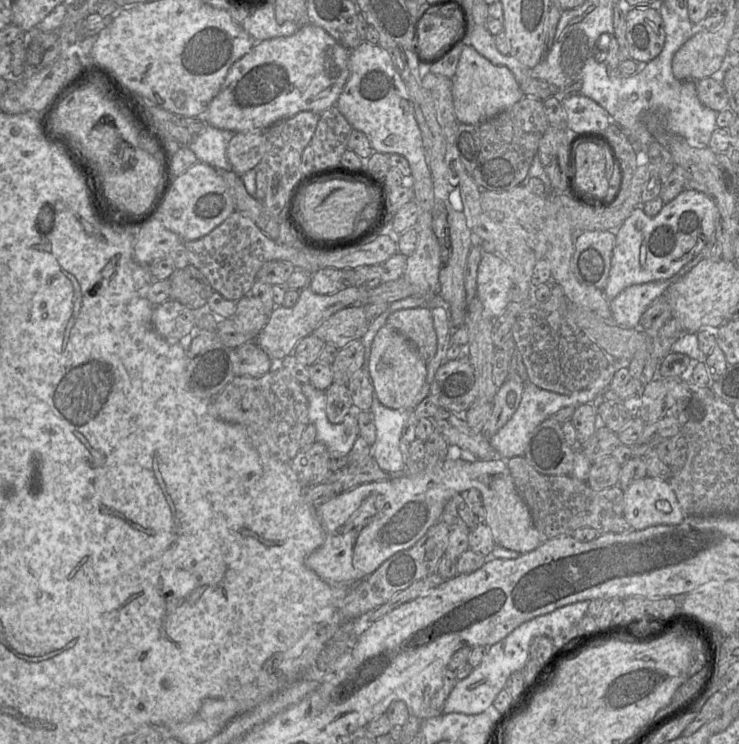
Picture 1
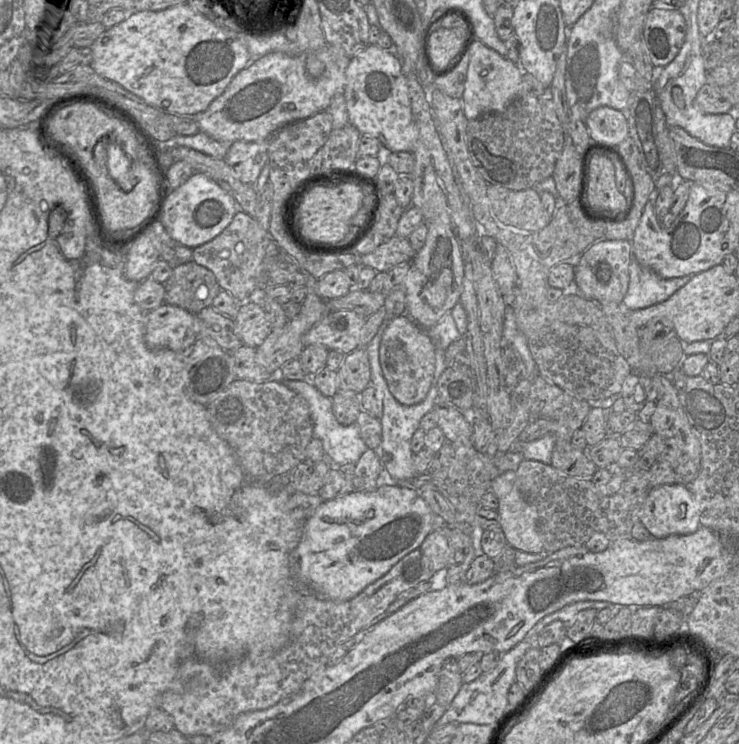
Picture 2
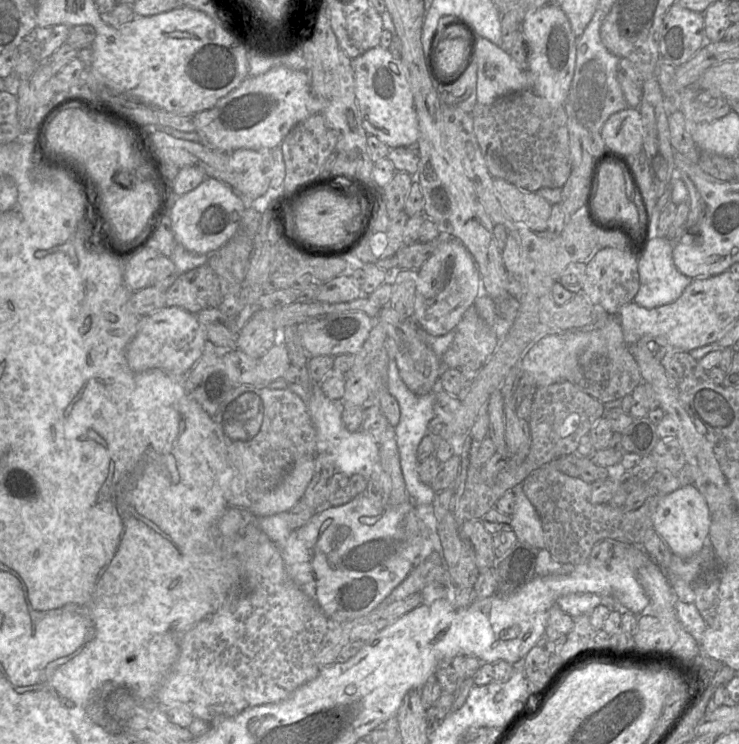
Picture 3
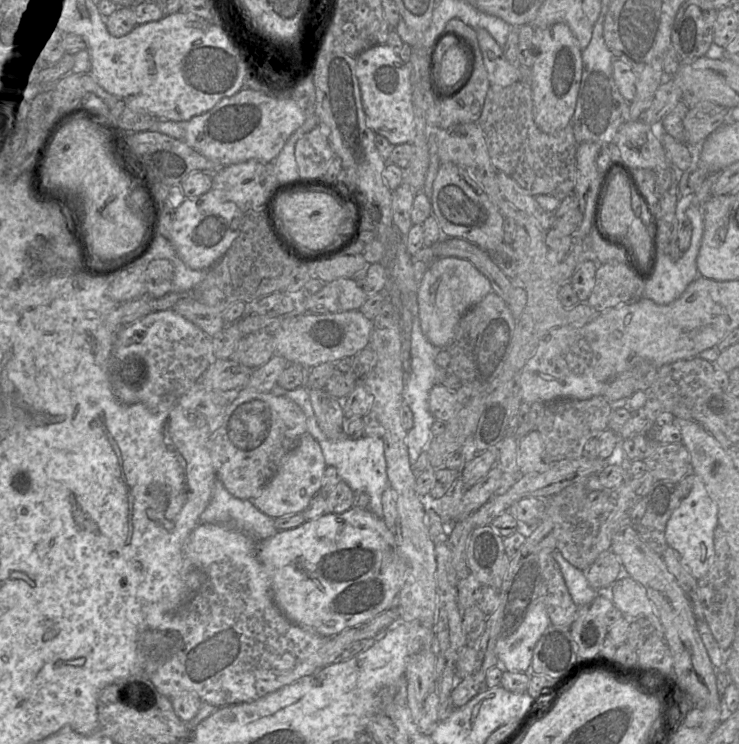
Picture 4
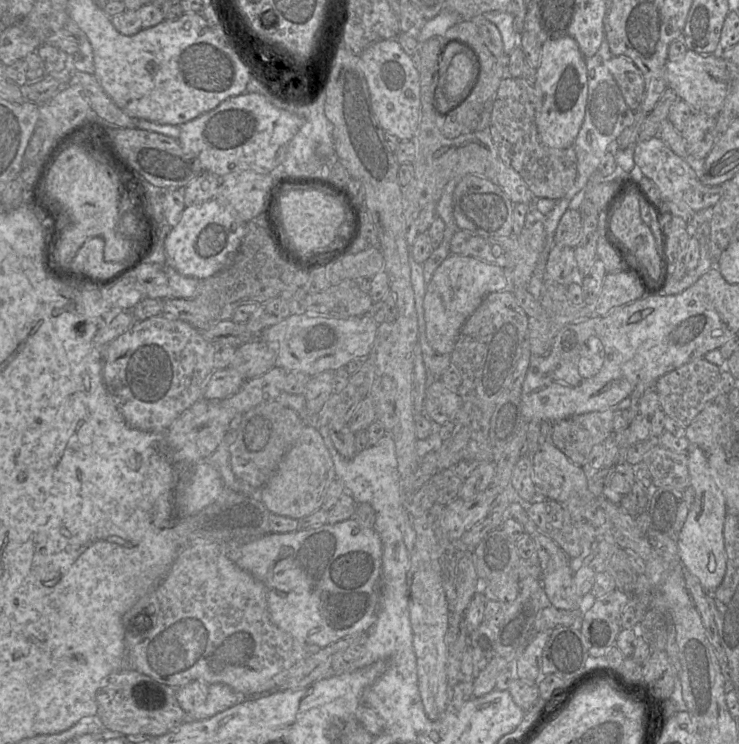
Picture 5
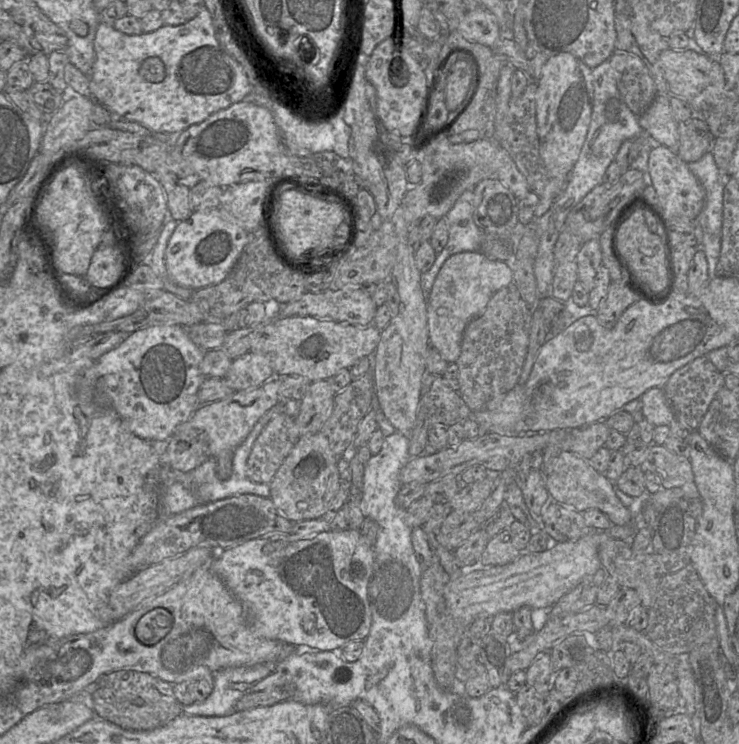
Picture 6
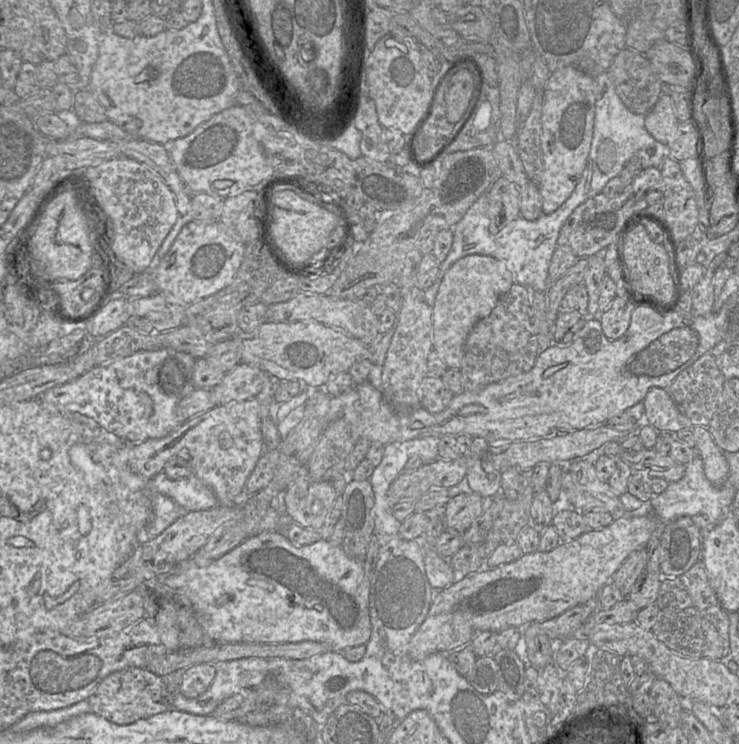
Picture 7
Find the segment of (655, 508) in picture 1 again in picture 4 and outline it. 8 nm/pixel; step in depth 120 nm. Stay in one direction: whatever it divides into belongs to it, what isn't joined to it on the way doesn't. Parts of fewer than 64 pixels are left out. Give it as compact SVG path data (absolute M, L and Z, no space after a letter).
M695 475L690 493L681 500L666 525L665 538L668 546L675 551L680 562L697 580L708 573L714 560L714 535L718 526L717 513L717 504L710 498L702 480Z

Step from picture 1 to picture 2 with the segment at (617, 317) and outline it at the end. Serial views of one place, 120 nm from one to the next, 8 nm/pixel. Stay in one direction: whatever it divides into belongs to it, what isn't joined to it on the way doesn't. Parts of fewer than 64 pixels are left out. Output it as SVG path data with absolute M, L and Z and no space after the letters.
M633 258L628 291L621 305L627 311L634 311L661 303L687 284L694 275L662 278L653 270L640 265Z

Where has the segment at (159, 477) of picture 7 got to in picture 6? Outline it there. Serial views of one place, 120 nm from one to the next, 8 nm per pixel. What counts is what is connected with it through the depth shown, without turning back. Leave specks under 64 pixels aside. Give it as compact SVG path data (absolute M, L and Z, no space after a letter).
M262 419L253 427L247 438L235 449L232 462L232 474L227 480L221 480L216 475L216 461L209 457L198 467L193 470L183 473L164 467L162 470L162 493L165 487L171 485L174 481L180 482L184 487L192 491L199 499L200 504L208 503L224 498L232 497L241 494L253 494L261 497L269 497L270 488L265 483L253 483L246 476L246 462L251 452L253 441L257 438L261 430Z

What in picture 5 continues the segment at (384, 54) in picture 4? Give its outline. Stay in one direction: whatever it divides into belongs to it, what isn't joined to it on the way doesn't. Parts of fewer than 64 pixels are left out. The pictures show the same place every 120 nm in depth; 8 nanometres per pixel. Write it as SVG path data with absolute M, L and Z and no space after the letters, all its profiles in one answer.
M396 39L372 44L359 56L359 68L366 80L373 114L380 127L400 141L411 140L420 116L420 76L412 57L406 54Z

